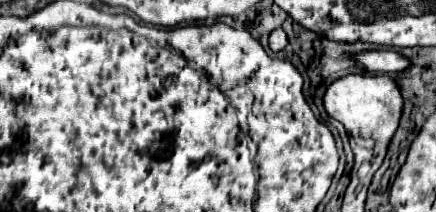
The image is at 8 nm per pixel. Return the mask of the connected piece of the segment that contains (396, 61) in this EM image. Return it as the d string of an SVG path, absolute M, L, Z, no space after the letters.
M368 51L368 53L358 53L356 61L366 67L370 73L402 73L408 67L412 67L412 61L400 55L398 51Z

